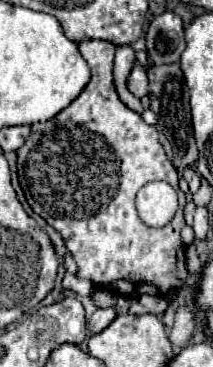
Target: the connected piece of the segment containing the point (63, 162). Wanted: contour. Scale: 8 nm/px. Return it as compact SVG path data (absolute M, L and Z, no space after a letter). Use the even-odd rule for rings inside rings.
M88 40L76 44L90 66L90 82L68 108L64 108L52 120L32 126L26 144L18 150L18 176L22 190L32 210L64 236L66 248L78 264L80 280L88 278L96 286L114 288L132 298L140 294L168 294L170 290L184 286L188 278L186 248L180 240L180 230L186 224L182 216L186 200L184 192L178 188L176 168L172 166L170 158L164 152L164 146L158 140L158 130L154 126L148 126L140 114L126 108L116 94L112 82L112 60L116 46L104 40ZM152 180L164 180L178 190L180 208L172 222L164 228L150 228L142 224L136 214L134 196L144 184Z

